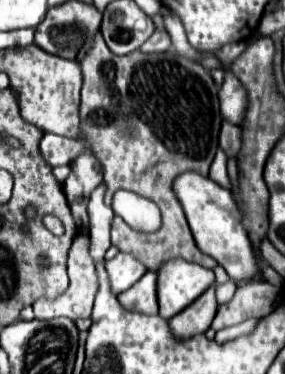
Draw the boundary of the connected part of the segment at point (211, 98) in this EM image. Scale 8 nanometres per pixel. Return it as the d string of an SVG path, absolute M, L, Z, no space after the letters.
M96 36L94 48L80 62L80 66L82 66L82 74L84 74L80 114L82 114L86 142L60 138L56 134L44 134L44 138L40 140L42 156L46 158L46 162L50 166L64 166L64 164L70 164L80 154L80 146L90 146L92 152L96 154L96 158L104 166L104 184L106 184L104 202L106 204L112 202L114 192L120 188L132 190L158 204L158 208L162 212L162 226L158 232L152 232L152 234L138 232L138 230L130 228L118 216L114 216L114 220L112 220L112 244L118 246L122 252L130 252L130 254L138 256L146 264L148 270L158 270L164 262L168 262L172 258L184 258L188 262L198 262L206 268L214 268L216 260L198 250L198 246L192 238L192 232L188 228L182 204L178 202L174 188L172 188L176 176L180 176L184 172L192 170L202 176L208 176L210 164L218 150L222 114L220 114L220 106L218 106L218 86L214 84L210 72L206 68L200 68L200 64L196 64L184 56L172 54L172 50L164 52L164 54L132 52L128 56L116 56L108 50L102 36Z

